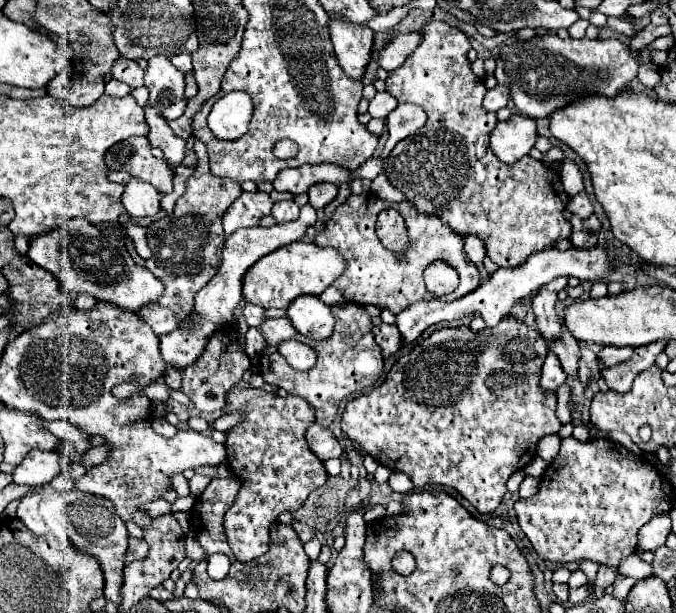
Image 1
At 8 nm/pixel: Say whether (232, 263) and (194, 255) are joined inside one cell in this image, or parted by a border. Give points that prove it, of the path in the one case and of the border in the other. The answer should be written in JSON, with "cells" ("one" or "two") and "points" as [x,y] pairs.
{"cells":"two","points":[[187,318],[194,307],[194,296],[211,281],[216,270],[219,268],[226,238]]}

